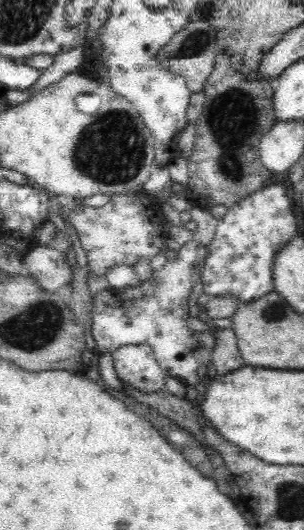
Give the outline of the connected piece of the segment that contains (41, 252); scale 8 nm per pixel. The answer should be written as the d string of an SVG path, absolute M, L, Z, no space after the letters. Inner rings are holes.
M51 247L33 248L27 254L23 267L36 279L41 289L48 292L61 292L73 278L67 256Z

